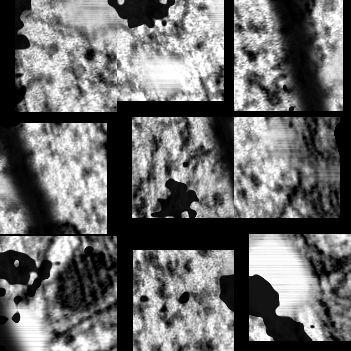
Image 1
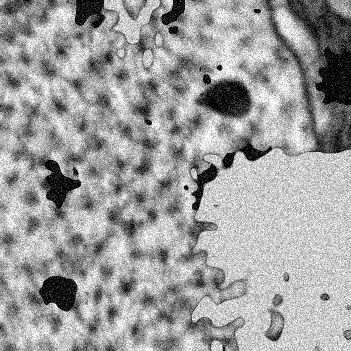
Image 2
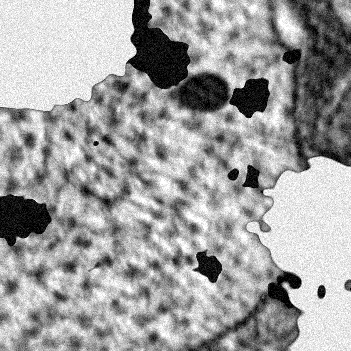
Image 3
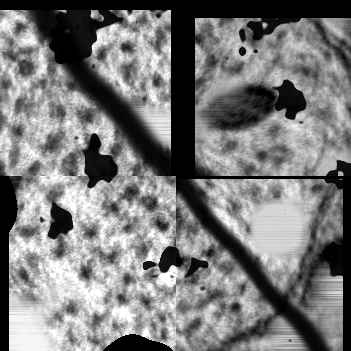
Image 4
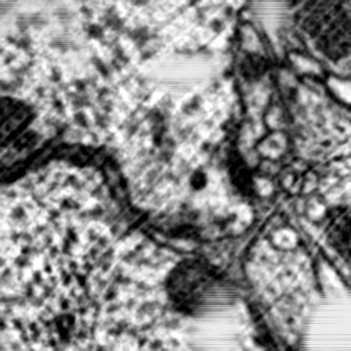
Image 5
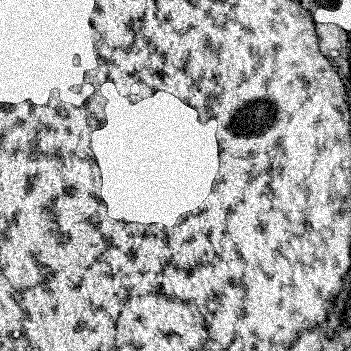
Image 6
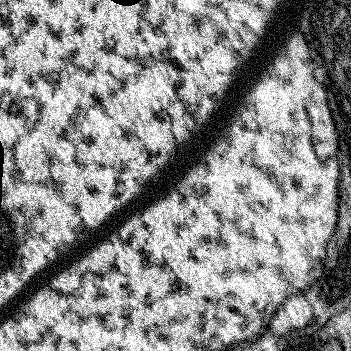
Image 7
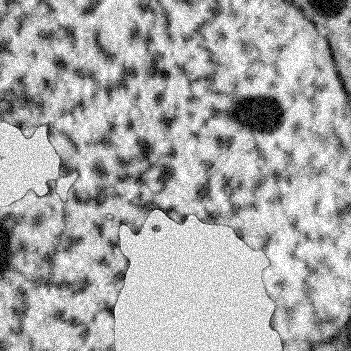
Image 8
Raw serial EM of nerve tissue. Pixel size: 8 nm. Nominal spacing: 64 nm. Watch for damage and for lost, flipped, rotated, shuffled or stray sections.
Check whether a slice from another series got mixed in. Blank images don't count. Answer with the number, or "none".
5

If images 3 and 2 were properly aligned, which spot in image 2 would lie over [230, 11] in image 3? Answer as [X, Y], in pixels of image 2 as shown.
[235, 23]

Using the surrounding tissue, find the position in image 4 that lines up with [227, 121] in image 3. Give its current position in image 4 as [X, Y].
[272, 134]

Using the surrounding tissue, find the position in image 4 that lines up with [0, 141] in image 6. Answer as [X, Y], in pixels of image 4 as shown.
[20, 104]

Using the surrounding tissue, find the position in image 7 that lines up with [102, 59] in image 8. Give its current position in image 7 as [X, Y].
[111, 56]

